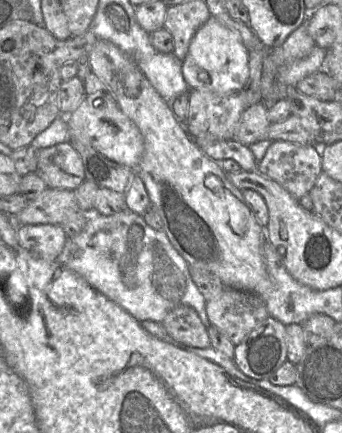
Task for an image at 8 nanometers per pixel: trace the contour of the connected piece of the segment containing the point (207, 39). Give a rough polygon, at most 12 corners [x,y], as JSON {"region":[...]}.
{"region":[[210,17],[182,62],[190,89],[228,95],[249,81],[241,37]]}

